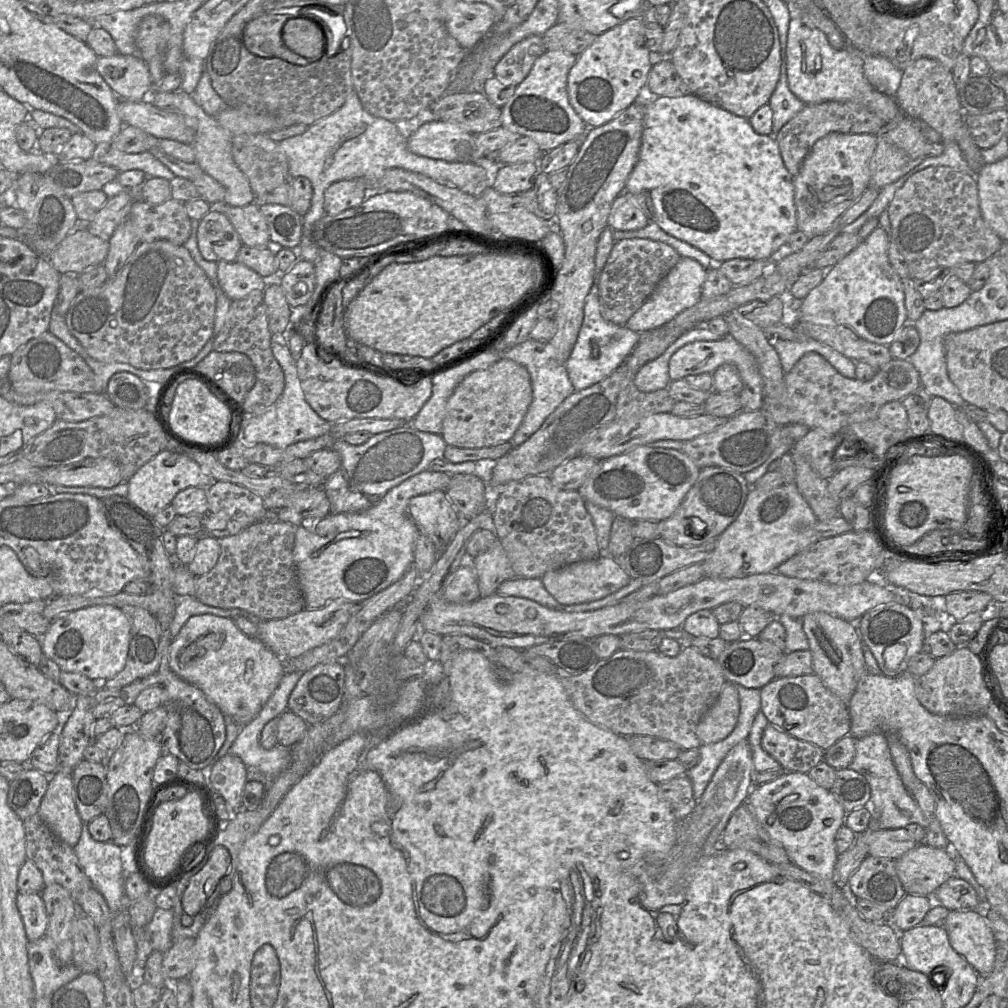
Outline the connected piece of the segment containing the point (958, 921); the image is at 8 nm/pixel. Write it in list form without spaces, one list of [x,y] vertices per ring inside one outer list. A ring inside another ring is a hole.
[[[983,908],[950,910],[942,925],[952,948],[978,972],[988,974],[994,967],[996,947],[994,934]]]

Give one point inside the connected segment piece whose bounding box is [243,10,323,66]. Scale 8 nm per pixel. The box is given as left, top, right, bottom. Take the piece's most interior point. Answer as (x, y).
(262, 36)

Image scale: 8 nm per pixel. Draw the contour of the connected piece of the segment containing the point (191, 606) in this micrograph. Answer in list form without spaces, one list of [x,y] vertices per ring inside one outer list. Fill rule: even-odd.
[[[178,596],[177,608],[170,626],[171,642],[176,638],[181,628],[190,617],[200,614],[212,614],[218,617],[230,618],[232,620],[236,619],[237,617],[246,617],[255,624],[262,621],[260,617],[243,609],[222,609],[205,605],[194,596]]]

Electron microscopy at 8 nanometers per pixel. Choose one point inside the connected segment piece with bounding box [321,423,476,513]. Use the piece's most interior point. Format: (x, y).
(367, 472)

